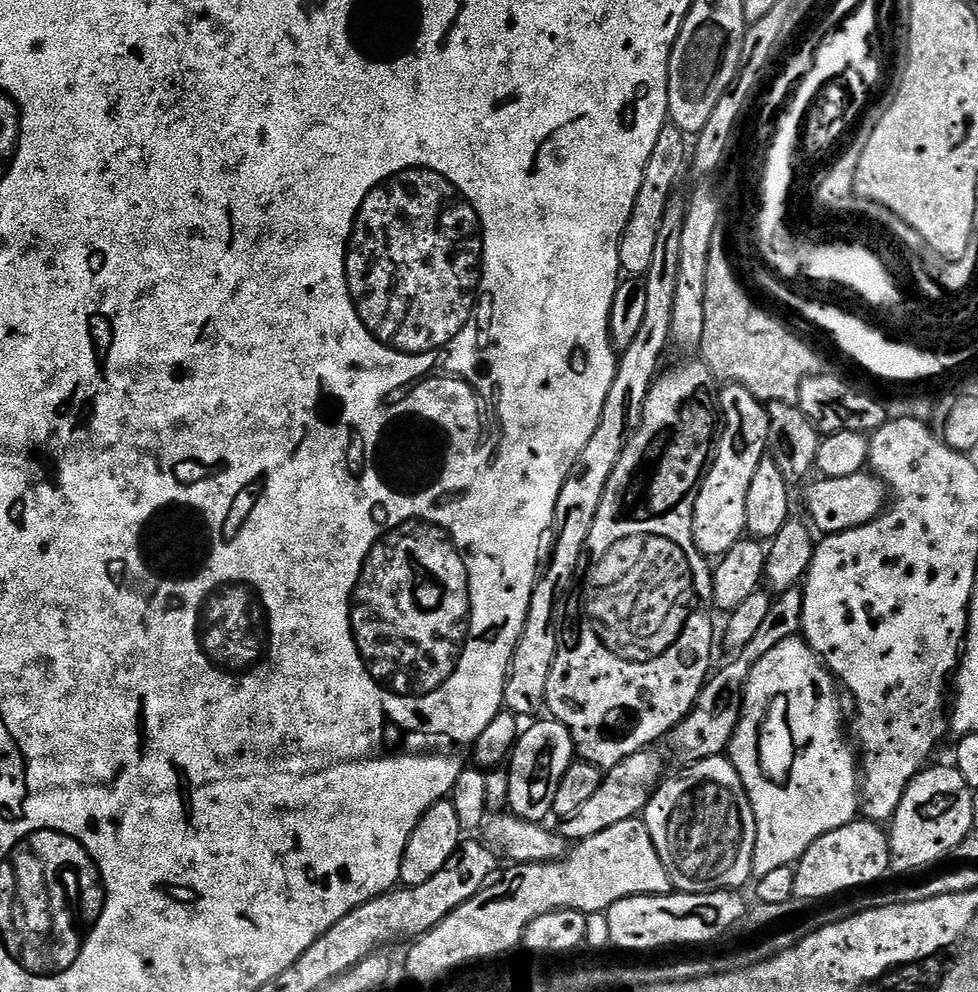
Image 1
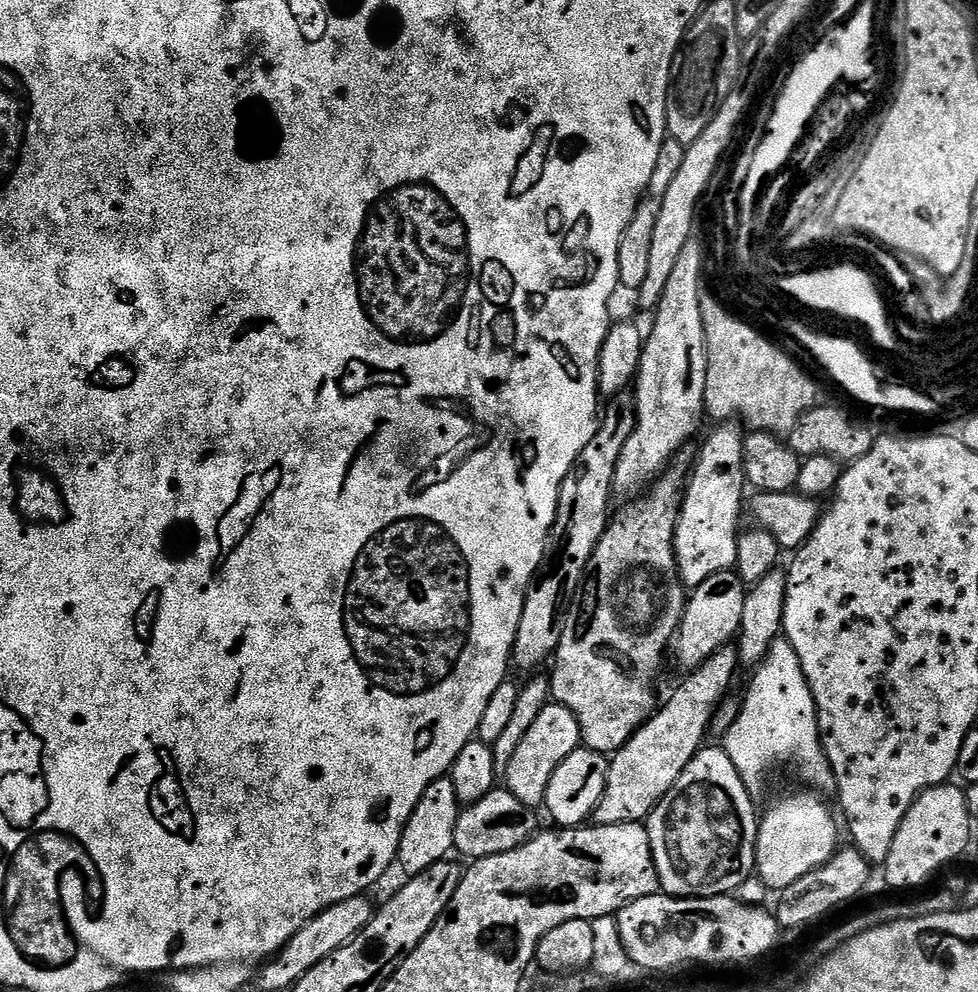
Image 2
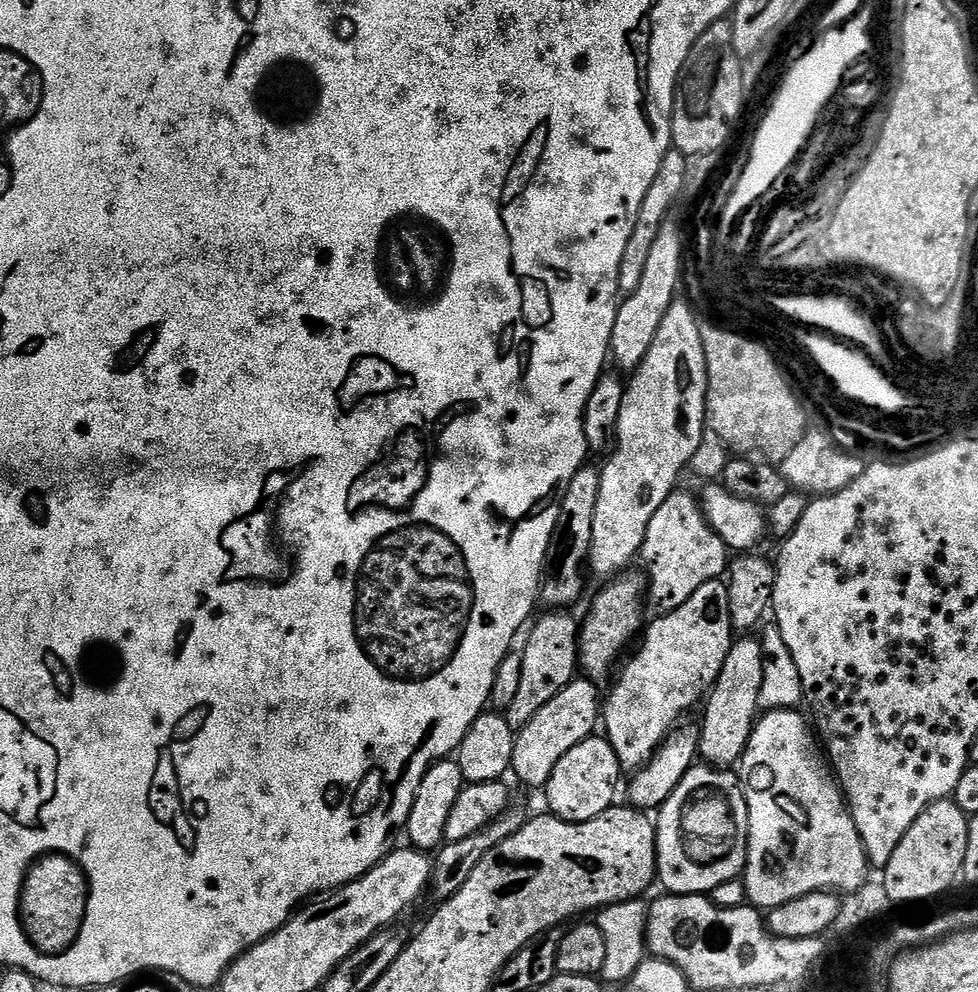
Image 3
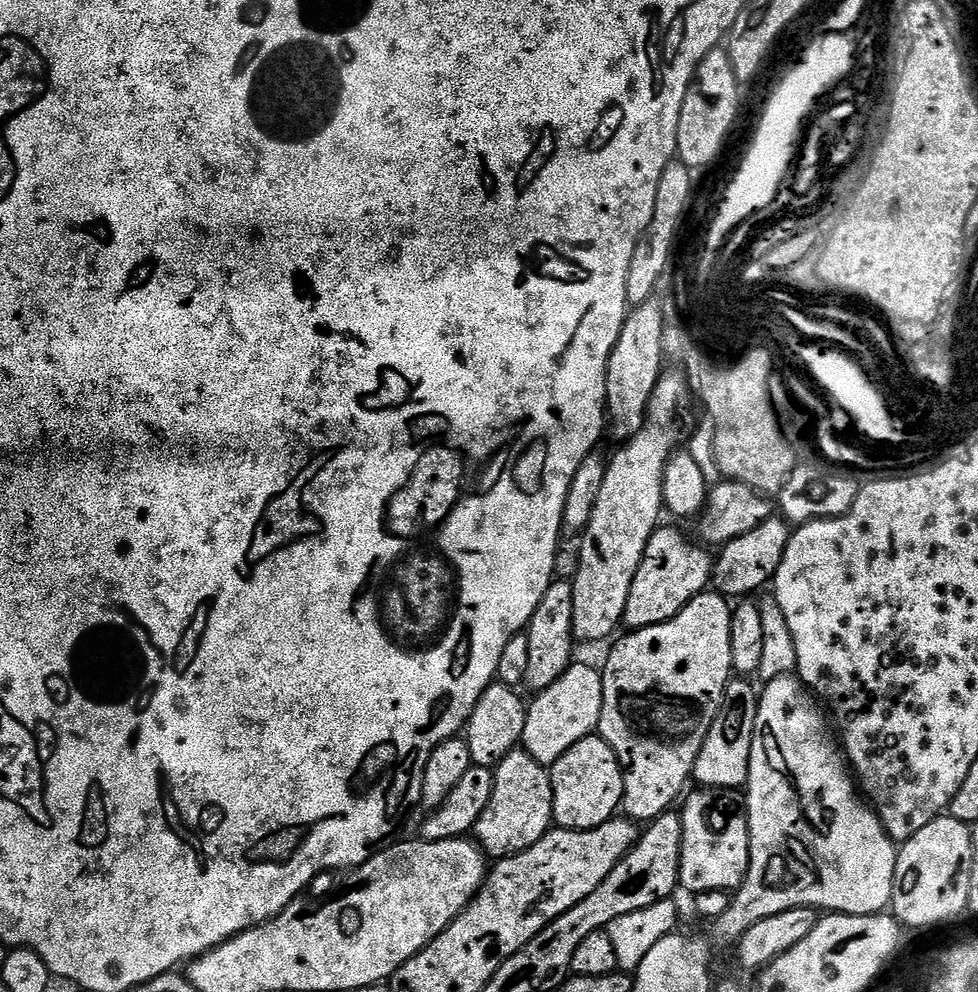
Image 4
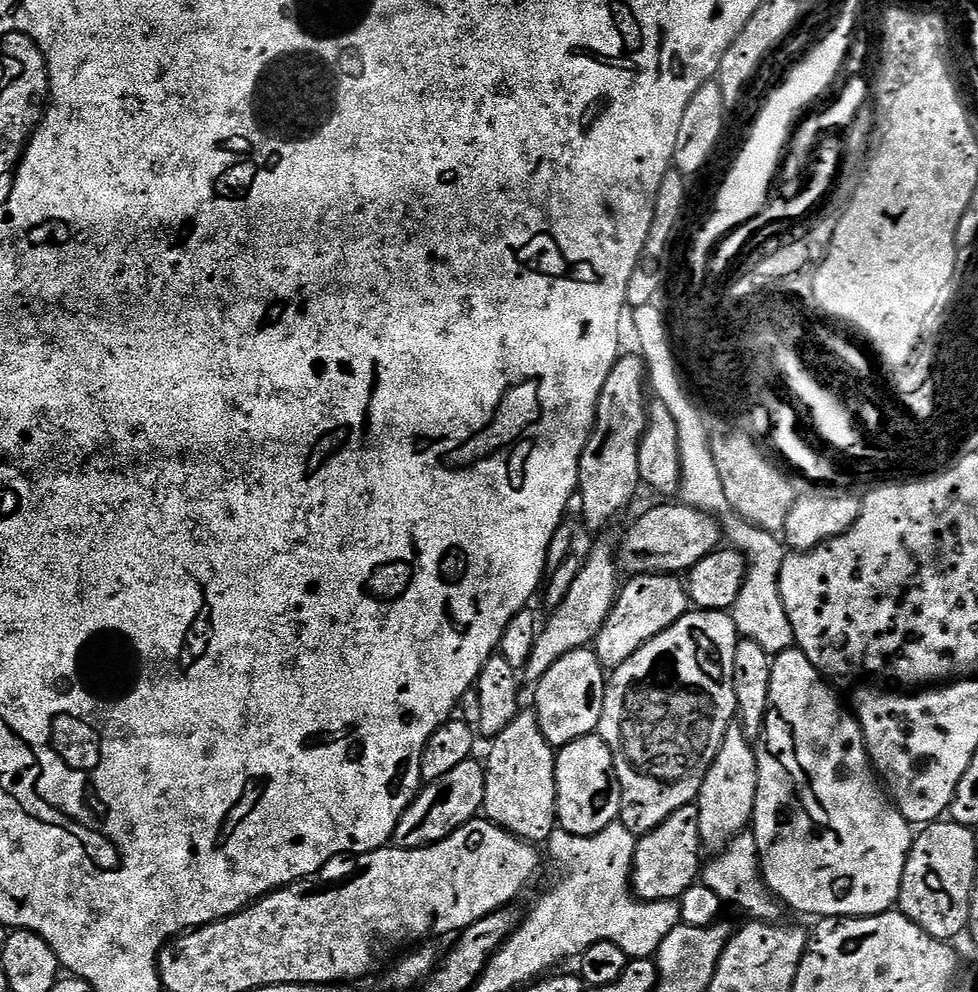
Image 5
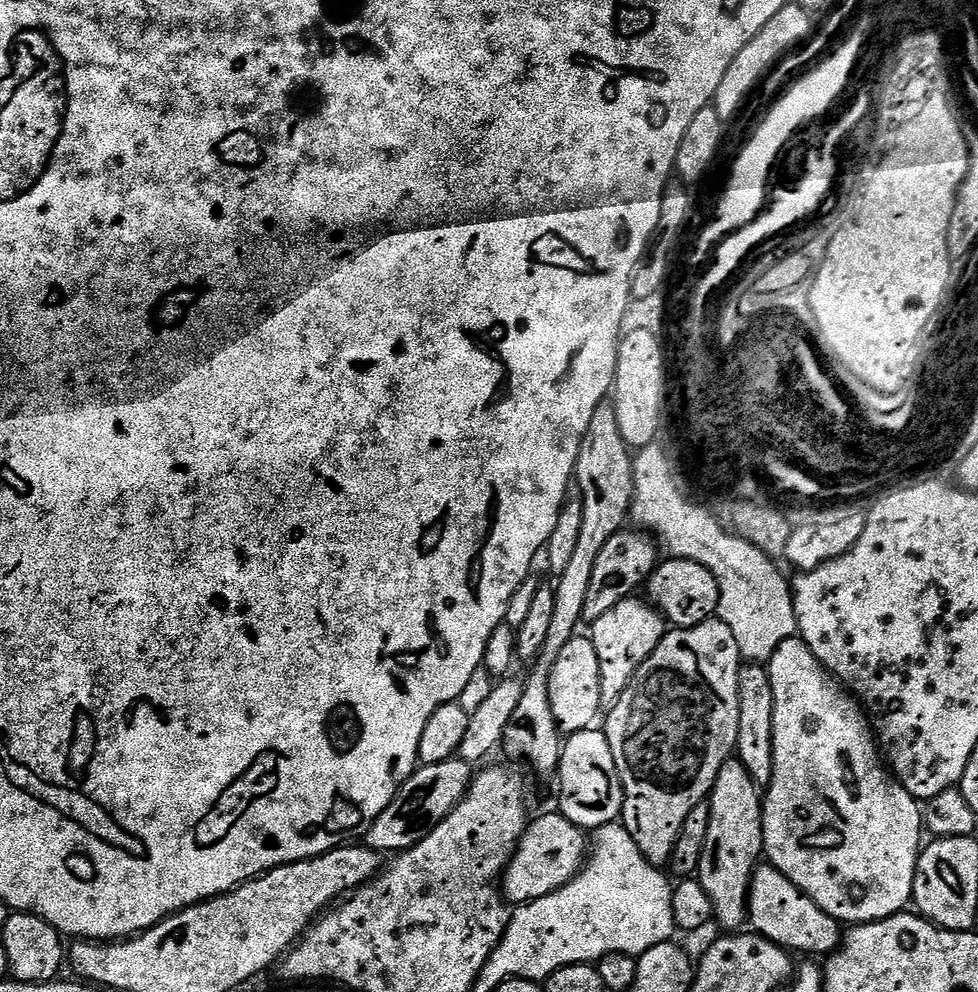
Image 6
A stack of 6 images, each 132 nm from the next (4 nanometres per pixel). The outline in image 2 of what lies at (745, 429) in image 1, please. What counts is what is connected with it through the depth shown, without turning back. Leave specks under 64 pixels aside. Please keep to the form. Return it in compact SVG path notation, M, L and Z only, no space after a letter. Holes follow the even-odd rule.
M736 422L715 425L712 437L704 444L700 457L694 460L686 484L684 504L676 523L676 567L689 589L719 572L735 569L736 541L741 531L740 503L744 500L744 438L745 429Z

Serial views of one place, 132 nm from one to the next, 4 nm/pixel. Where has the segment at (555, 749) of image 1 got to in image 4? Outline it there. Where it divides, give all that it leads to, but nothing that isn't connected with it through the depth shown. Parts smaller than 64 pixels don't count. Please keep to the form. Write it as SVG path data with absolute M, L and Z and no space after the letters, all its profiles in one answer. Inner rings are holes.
M573 663L565 670L563 676L559 676L550 687L537 691L535 696L536 701L533 704L529 703L526 708L522 748L527 755L533 756L540 764L551 766L555 760L562 758L562 754L566 754L566 750L570 750L570 746L582 742L600 727L600 715L604 701L604 678L597 669L595 672L588 664Z

